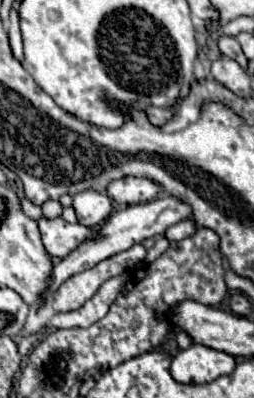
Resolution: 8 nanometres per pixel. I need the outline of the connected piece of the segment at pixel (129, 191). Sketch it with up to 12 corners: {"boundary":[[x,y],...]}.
{"boundary":[[149,179],[111,181],[107,197],[123,205],[147,203],[161,193]]}

